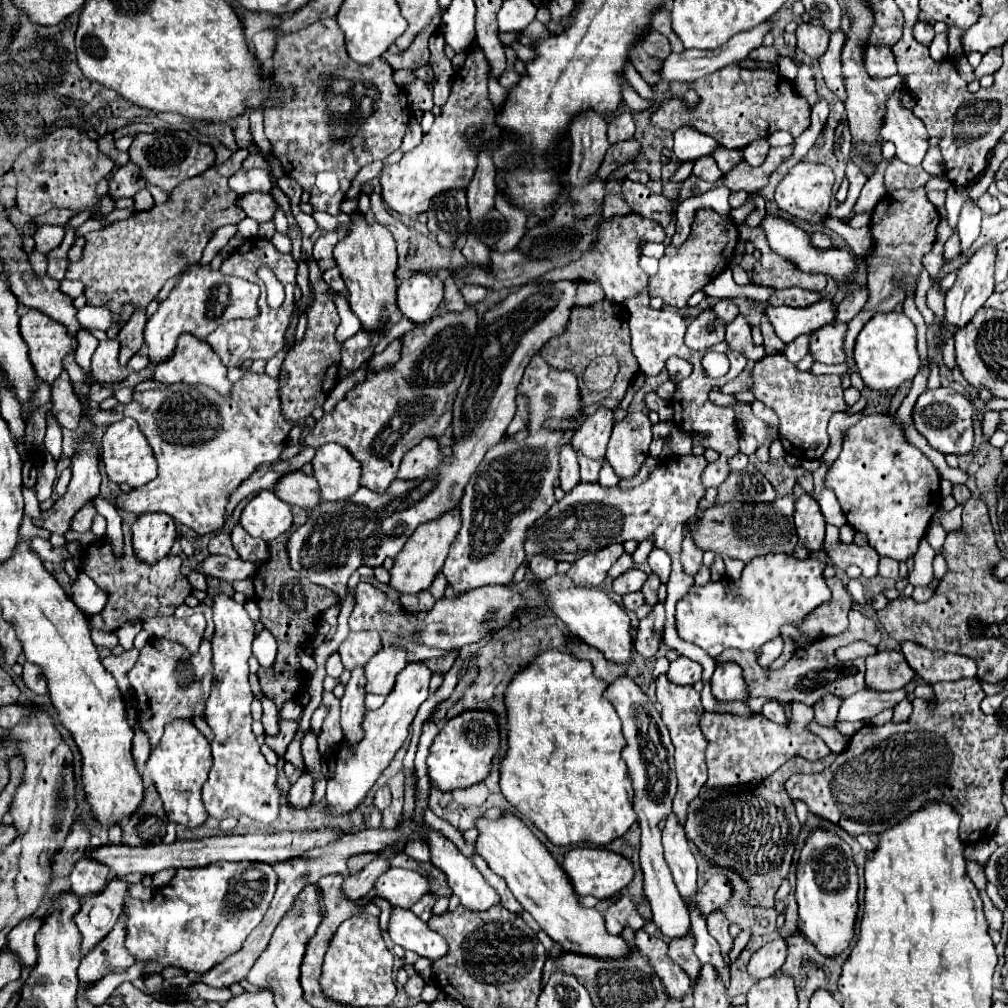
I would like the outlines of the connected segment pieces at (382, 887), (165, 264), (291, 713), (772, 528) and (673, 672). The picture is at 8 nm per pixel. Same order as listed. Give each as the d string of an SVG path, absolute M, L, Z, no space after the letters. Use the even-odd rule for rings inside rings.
M388 868L374 882L374 890L378 898L388 900L392 906L398 908L410 908L420 900L420 896L430 892L428 878L404 868Z
M238 148L224 164L212 166L208 172L182 182L168 194L164 204L154 204L146 212L86 234L84 254L76 264L68 266L66 278L84 284L88 306L106 306L110 310L112 324L106 330L108 338L116 338L124 324L120 318L124 304L132 304L134 310L144 310L158 296L166 280L178 276L184 266L202 258L202 250L220 226L238 224L246 218L244 210L234 204L238 194L228 186L230 168L234 174L246 156L248 148ZM178 250L184 254L178 256Z
M290 700L282 708L282 718L284 720L298 720L300 714L302 714L302 706L300 706L298 700Z
M786 494L768 504L722 504L706 508L704 518L692 526L694 540L702 550L712 550L714 554L750 562L754 556L768 552L792 552L798 544L794 528L794 494Z
M680 656L678 660L674 660L666 672L668 680L680 686L692 686L702 678L702 666L690 658Z

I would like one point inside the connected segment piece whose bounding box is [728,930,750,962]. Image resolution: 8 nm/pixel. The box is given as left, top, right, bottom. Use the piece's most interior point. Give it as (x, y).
(741, 940)

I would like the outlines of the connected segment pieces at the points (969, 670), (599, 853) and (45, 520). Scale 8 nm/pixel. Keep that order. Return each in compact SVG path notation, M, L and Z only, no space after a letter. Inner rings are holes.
M900 642L902 654L910 668L928 684L976 678L976 662L960 654L932 652L916 642Z
M576 848L576 850L570 850L566 854L566 860L564 860L564 870L570 876L578 896L590 894L590 896L596 896L598 900L618 896L634 880L632 862L628 858L624 858L622 854L616 854L616 852L610 852L610 850L604 850L604 848L602 850L600 848Z
M82 438L80 450L72 458L72 474L74 478L70 480L66 494L60 496L50 510L42 512L38 518L32 518L36 526L64 536L70 530L72 516L86 502L98 496L100 492L98 452L96 452L96 446L88 438Z

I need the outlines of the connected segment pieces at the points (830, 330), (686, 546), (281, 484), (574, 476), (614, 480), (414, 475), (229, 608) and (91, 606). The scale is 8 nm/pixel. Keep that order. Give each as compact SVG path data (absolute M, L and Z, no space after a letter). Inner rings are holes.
M834 322L826 324L824 328L816 330L810 336L810 350L808 354L822 364L840 364L844 362L844 334L846 334L846 324Z
M688 530L688 534L684 536L680 558L682 558L682 566L684 566L684 570L686 570L688 574L694 576L694 574L698 572L700 564L702 564L702 550L692 542L692 532L690 532L690 530Z
M294 470L294 472L284 474L276 482L274 494L280 500L290 502L294 506L300 506L304 510L310 510L312 506L316 506L320 502L316 478L314 476L306 476L302 470Z
M564 446L560 452L560 488L564 492L572 490L580 482L580 466L576 460L576 454L572 452L570 446Z
M604 464L604 468L600 470L600 478L598 478L598 484L602 486L616 486L622 478L614 472L614 468L610 464Z
M424 438L418 446L408 450L402 458L398 480L418 480L424 478L428 472L432 472L442 462L440 446L434 438Z
M216 594L212 598L214 610L214 684L212 694L206 702L206 722L214 732L212 742L212 768L210 776L202 788L202 802L208 816L228 818L228 816L250 816L264 824L278 818L280 790L276 788L278 768L270 766L260 752L256 736L252 734L252 714L250 702L254 700L248 682L248 658L252 654L250 646L254 640L254 622L242 604L236 604L232 596Z
M80 574L76 584L72 586L72 600L88 614L98 614L106 602L108 602L108 592L98 588L92 578L86 574Z

